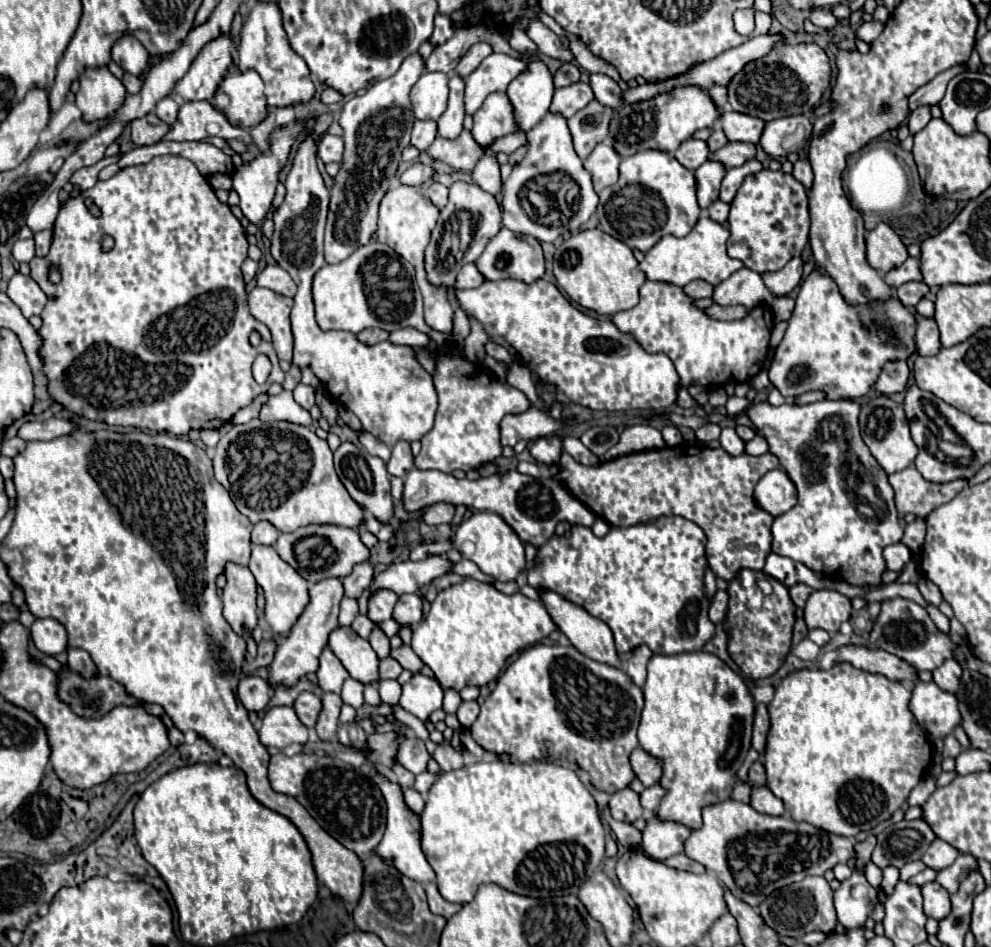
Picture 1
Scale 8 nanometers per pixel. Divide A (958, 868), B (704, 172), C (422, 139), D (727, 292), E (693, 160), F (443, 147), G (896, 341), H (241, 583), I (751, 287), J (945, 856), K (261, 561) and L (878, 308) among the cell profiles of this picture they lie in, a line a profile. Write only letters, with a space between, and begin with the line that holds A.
A
B
C
D I
E
F
G L
H
J
K

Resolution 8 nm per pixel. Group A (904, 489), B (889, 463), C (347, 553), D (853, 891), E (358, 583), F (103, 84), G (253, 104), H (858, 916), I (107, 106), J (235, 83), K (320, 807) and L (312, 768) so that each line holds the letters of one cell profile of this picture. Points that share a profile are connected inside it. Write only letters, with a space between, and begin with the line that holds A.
A
B
C
D H
E
F I
G J
K L

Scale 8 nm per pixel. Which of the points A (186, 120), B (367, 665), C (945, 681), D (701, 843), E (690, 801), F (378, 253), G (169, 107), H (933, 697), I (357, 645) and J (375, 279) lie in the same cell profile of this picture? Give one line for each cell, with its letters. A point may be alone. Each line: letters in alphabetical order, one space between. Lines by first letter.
A
B I
C
D
E
F J
G
H

